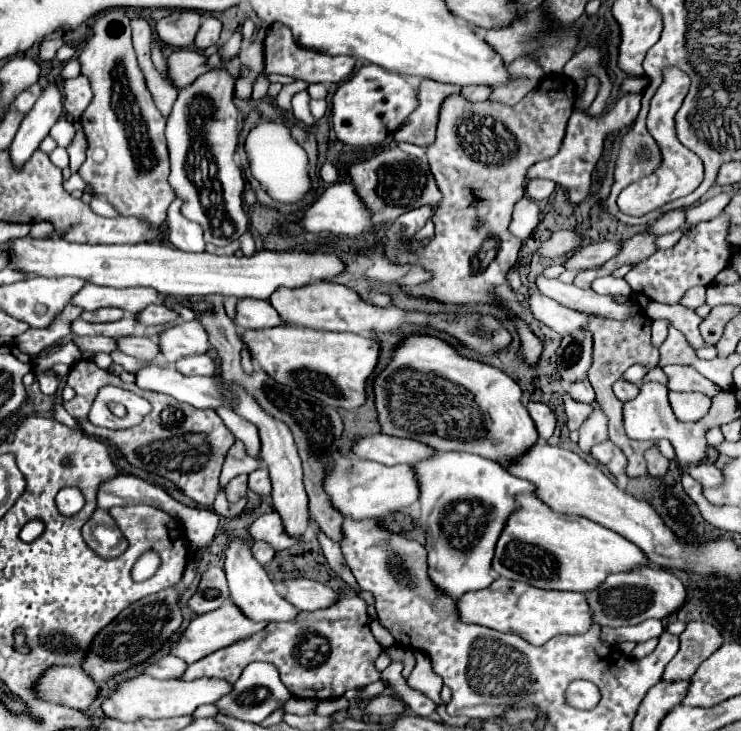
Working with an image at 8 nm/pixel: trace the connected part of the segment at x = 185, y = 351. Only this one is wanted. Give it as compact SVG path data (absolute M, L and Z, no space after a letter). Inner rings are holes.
M175 322L159 334L159 354L173 364L189 354L203 354L209 348L207 332L199 322Z

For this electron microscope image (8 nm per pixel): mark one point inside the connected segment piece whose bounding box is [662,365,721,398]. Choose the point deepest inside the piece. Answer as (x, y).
(683, 378)

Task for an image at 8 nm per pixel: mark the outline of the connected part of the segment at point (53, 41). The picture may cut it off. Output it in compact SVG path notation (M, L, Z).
M55 34L53 38L47 38L47 40L43 40L41 42L41 60L43 62L51 62L51 60L55 60L55 56L57 56L57 50L63 46L63 40L61 40L61 36L59 34Z

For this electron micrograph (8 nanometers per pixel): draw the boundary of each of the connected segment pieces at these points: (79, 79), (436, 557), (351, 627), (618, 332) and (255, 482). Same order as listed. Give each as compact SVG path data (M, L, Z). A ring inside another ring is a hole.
M79 74L63 82L63 108L75 120L79 120L83 110L89 106L91 98L93 98L93 90L87 76Z
M435 452L429 458L413 464L413 472L419 484L419 522L427 532L429 580L439 592L451 598L487 588L493 582L489 568L497 538L505 526L505 518L511 514L511 510L515 510L515 494L533 492L531 482L509 474L493 460L467 452ZM455 502L467 504L451 506Z
M353 596L339 598L335 604L325 609L299 612L297 618L289 622L271 622L267 628L255 632L253 636L189 664L179 680L189 682L197 678L219 678L233 684L249 662L265 660L277 666L281 682L295 698L317 702L335 700L349 688L367 686L381 678L381 674L373 666L379 654L381 646L375 642L369 630L367 604L363 598Z
M639 314L639 318L629 318L627 322L615 322L615 320L591 316L589 330L593 334L593 364L589 368L589 382L591 382L593 390L595 390L599 408L609 418L609 440L613 444L617 444L623 450L623 454L627 456L627 460L629 460L629 464L627 464L627 478L643 478L643 476L649 474L647 472L647 460L645 460L643 452L647 448L651 448L653 442L637 442L637 440L631 440L625 434L625 426L623 426L623 402L619 402L613 396L611 386L633 364L641 364L641 366L645 366L649 370L653 370L653 368L659 366L657 350L651 346L651 318L647 318L645 314Z
M259 468L249 474L249 490L255 494L261 494L261 496L271 494L271 482L269 482L269 474L265 468Z

